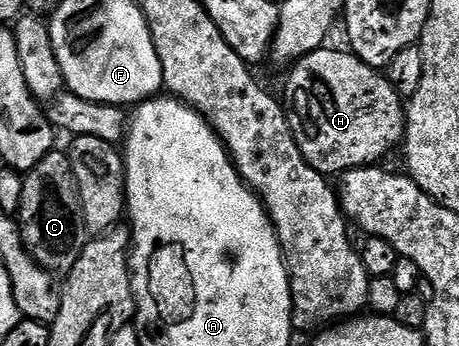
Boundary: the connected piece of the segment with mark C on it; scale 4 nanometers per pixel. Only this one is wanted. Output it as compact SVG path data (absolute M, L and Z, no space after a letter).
M56 149L41 157L35 168L26 172L17 216L19 232L23 234L27 251L41 267L52 273L70 272L89 242L71 157L64 152L62 155L61 151Z

